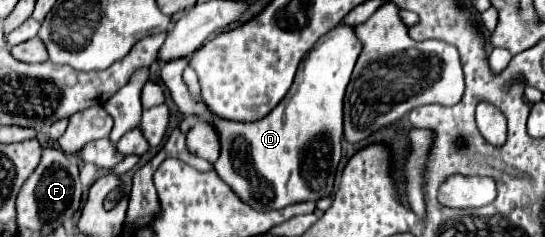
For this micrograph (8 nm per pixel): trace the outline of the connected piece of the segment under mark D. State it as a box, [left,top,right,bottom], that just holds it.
[161,21,361,211]

